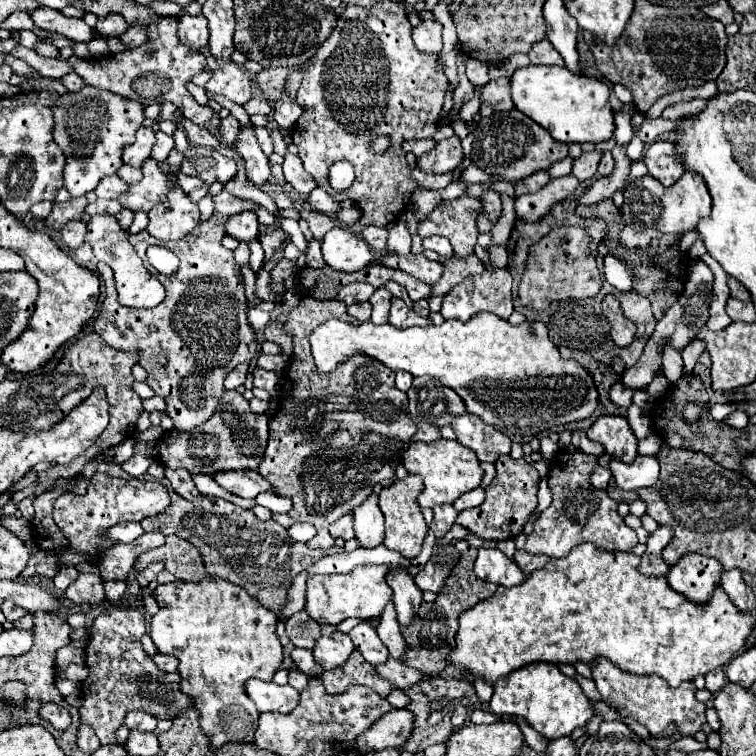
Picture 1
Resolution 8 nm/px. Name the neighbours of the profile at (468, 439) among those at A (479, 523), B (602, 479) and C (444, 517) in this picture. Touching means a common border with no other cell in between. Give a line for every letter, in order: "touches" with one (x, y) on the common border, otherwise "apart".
A: touches (500, 455)
B: apart
C: apart

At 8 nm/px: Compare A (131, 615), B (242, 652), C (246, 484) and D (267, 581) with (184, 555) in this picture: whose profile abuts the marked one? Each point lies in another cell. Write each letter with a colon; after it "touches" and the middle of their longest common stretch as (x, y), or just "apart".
A: apart
B: touches (192, 581)
C: apart
D: touches (195, 547)

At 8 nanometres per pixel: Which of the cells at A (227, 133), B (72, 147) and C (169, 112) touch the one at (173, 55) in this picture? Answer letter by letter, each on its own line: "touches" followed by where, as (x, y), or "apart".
A: touches (217, 126)
B: touches (115, 93)
C: touches (171, 103)

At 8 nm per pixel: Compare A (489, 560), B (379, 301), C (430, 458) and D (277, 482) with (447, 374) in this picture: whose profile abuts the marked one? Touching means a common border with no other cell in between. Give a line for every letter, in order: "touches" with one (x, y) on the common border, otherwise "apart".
A: apart
B: touches (377, 324)
C: apart
D: touches (350, 357)

